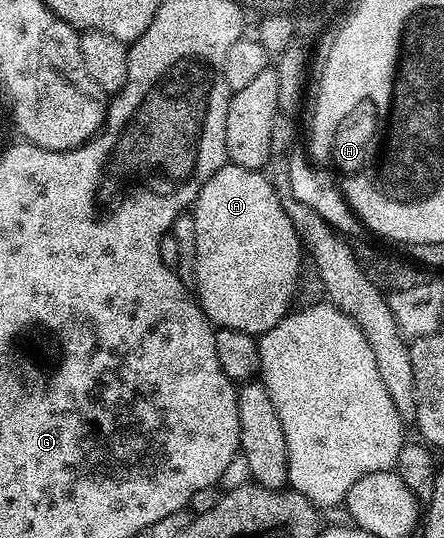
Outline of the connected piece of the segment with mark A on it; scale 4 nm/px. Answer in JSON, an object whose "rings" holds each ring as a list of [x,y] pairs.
{"rings":[[[228,162],[212,172],[198,191],[193,211],[196,239],[193,291],[197,302],[216,328],[256,337],[264,335],[292,310],[291,298],[299,283],[299,266],[305,263],[305,252],[293,229],[293,221],[289,221],[289,213],[285,213],[274,185],[263,171],[250,171]]]}

